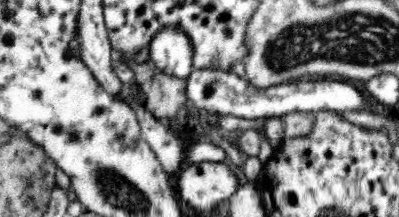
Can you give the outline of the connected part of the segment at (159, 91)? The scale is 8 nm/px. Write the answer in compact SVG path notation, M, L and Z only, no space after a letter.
M155 70L151 80L147 83L147 89L145 90L147 103L144 106L157 118L168 121L177 114L176 110L178 107L188 101L188 96L186 96L186 87L187 79L173 77L172 75L167 75L164 71Z

